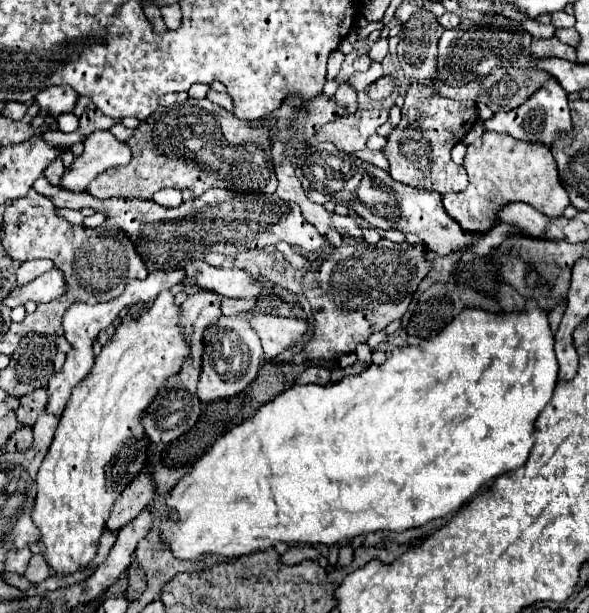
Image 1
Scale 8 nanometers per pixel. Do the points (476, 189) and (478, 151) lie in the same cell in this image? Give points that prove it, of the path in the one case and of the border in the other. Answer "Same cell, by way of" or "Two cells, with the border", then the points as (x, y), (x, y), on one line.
Same cell, by way of (478, 171)

